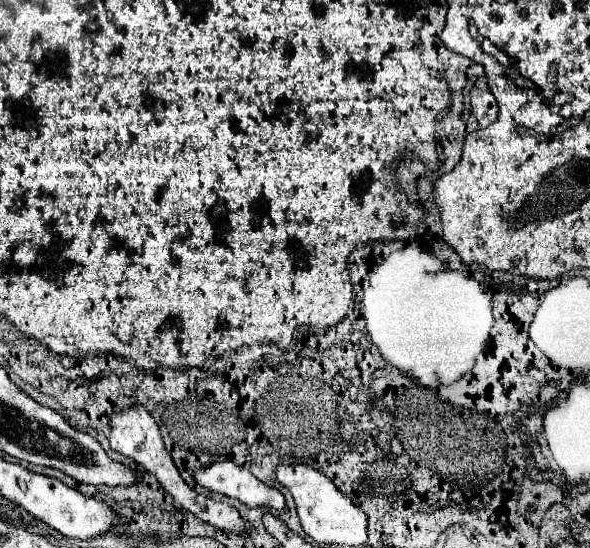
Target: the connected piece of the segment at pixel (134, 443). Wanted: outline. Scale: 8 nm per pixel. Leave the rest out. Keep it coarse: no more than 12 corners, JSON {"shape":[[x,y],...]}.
{"shape":[[145,407],[111,415],[111,449],[155,475],[181,507],[209,499],[179,475]]}

